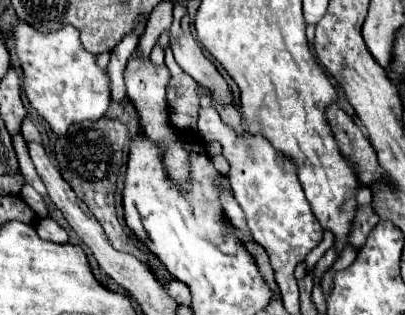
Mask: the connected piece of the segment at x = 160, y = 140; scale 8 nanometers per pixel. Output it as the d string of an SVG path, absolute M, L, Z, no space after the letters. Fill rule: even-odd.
M137 52L129 58L127 70L125 70L125 86L127 86L127 96L137 108L141 116L141 130L143 134L163 148L163 166L167 170L169 180L179 186L179 190L185 194L191 188L191 174L189 174L189 152L185 148L183 138L179 132L171 126L169 122L169 112L167 112L167 84L171 82L171 74L167 72L167 66L155 66L151 60L141 60L137 58Z

